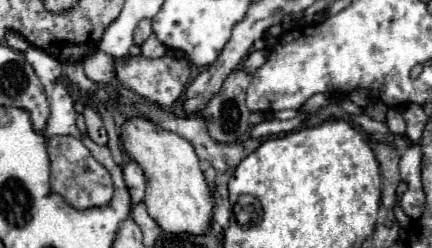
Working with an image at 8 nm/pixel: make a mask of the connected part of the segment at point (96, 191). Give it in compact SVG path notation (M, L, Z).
M52 138L48 146L52 160L52 190L60 194L74 208L84 210L90 206L104 206L110 202L114 186L108 170L94 160L90 150L76 138Z

